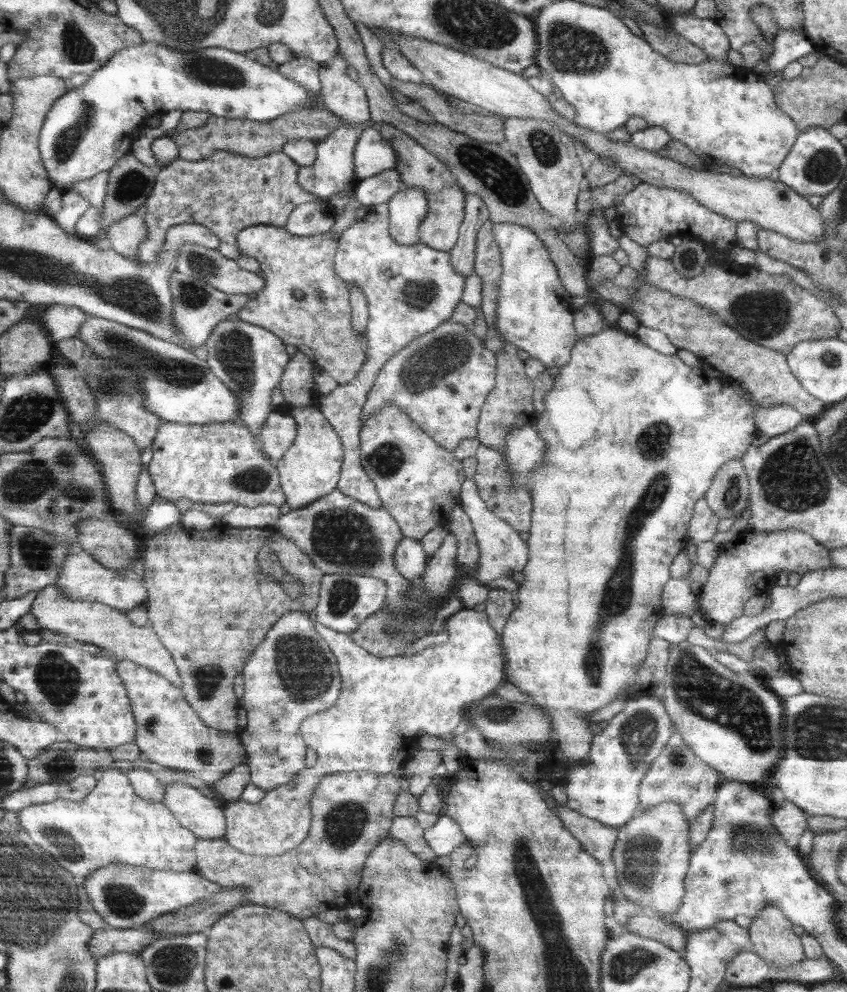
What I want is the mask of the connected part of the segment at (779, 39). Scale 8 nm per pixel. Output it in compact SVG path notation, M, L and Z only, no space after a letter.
M793 30L778 31L773 39L773 51L766 62L756 64L755 72L782 71L792 62L816 50L812 41L804 34Z

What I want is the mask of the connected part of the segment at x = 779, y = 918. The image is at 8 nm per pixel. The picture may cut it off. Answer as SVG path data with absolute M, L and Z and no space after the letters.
M766 905L748 928L752 941L750 951L761 956L775 971L803 961L805 952L792 925L777 906Z

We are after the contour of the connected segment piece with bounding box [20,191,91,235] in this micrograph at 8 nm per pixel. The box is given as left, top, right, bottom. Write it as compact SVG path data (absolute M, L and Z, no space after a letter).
M66 191L62 195L61 209L56 212L47 212L47 210L43 210L42 208L41 210L20 209L30 213L38 212L42 215L48 215L66 234L74 235L76 234L75 224L90 206L91 204L86 199L83 199L80 193Z

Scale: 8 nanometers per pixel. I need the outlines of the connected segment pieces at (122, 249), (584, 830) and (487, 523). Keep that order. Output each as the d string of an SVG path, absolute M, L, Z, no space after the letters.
M140 207L135 213L129 214L107 226L110 246L118 254L137 259L139 244L148 236L148 229L143 219L145 207Z
M558 806L555 814L563 825L572 833L583 849L588 851L596 860L610 860L618 836L617 829L606 826L596 820L588 819L568 810L566 806Z
M470 473L462 483L459 505L462 507L462 510L464 510L464 512L468 515L468 518L472 523L472 530L474 531L474 535L477 541L478 553L480 553L477 573L475 577L480 582L489 582L495 578L502 578L507 576L507 572L510 571L512 571L515 575L522 573L529 557L527 542L524 542L524 540L520 538L520 533L518 531L515 531L505 520L498 518L492 512L492 510L486 506L486 503L479 495L476 483L473 481Z

